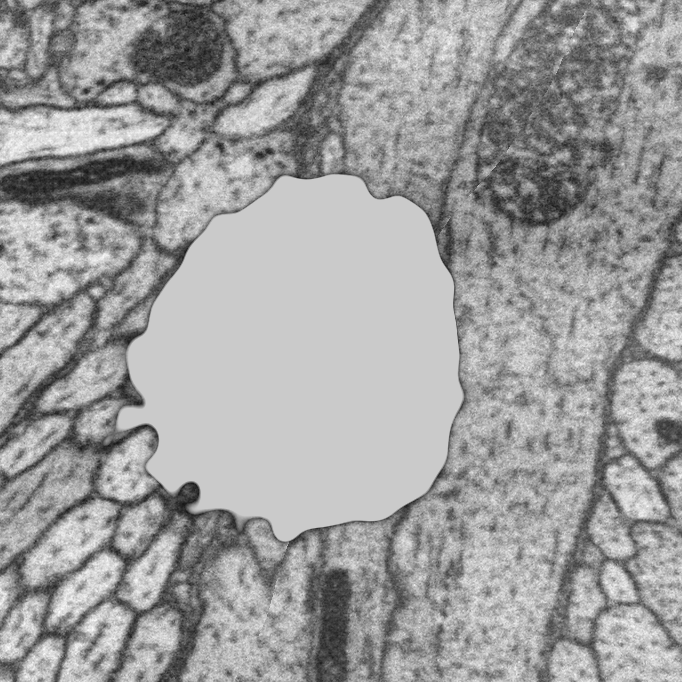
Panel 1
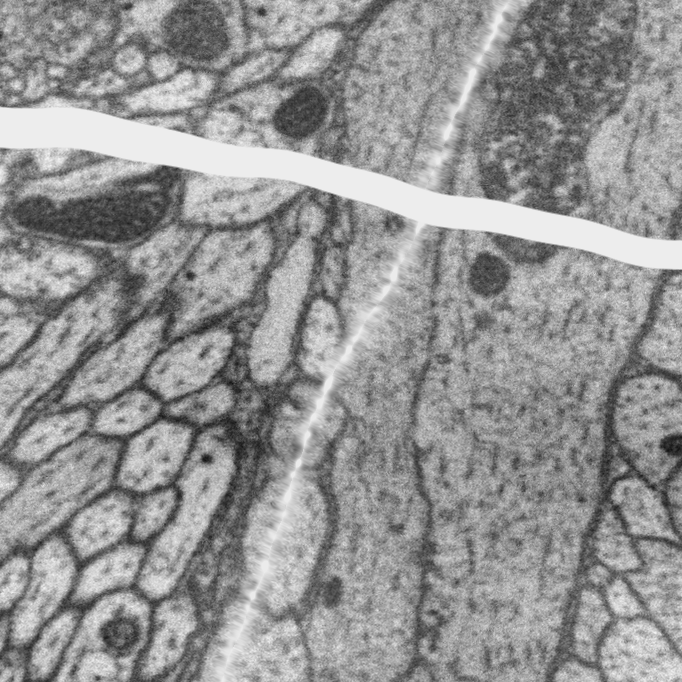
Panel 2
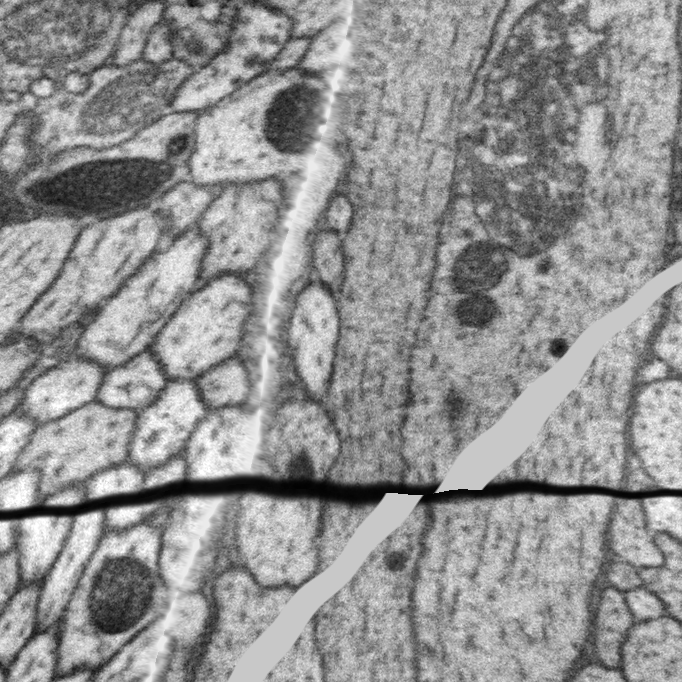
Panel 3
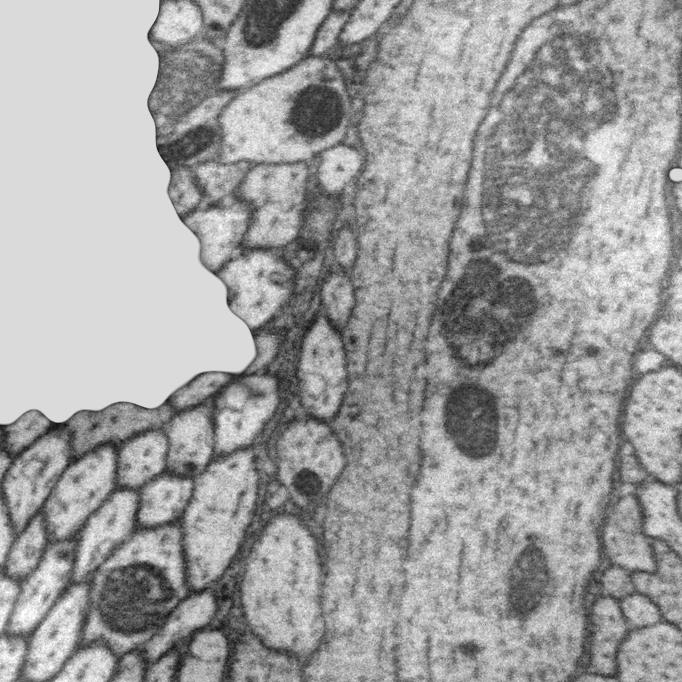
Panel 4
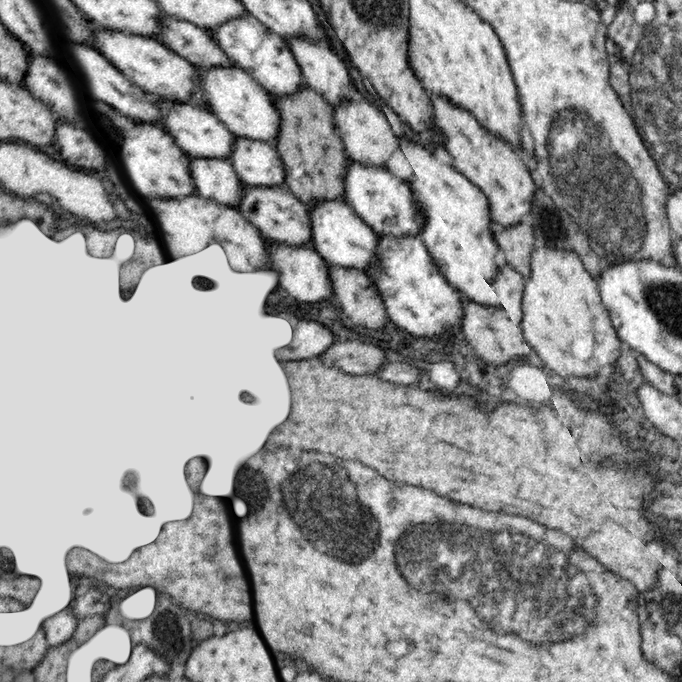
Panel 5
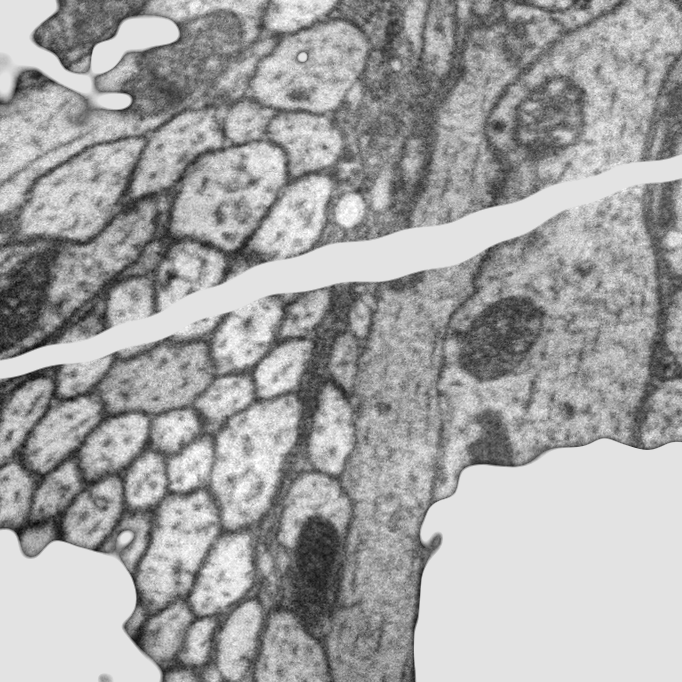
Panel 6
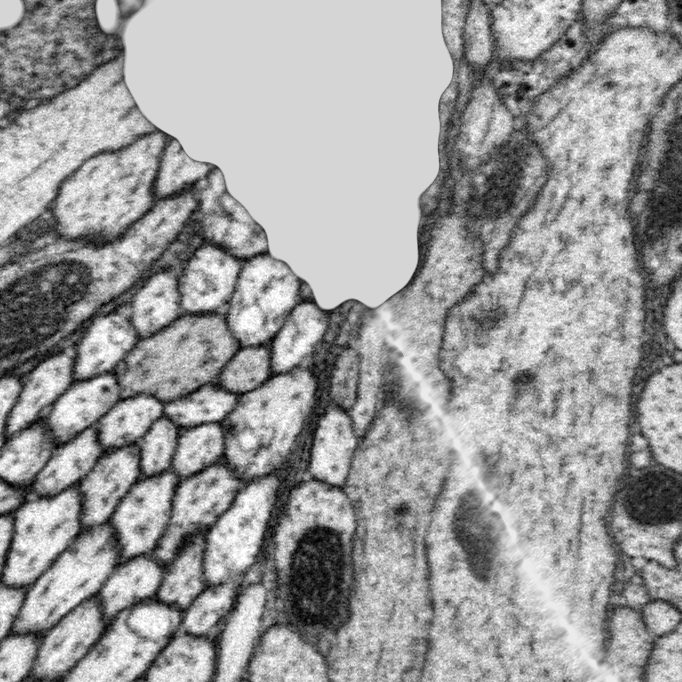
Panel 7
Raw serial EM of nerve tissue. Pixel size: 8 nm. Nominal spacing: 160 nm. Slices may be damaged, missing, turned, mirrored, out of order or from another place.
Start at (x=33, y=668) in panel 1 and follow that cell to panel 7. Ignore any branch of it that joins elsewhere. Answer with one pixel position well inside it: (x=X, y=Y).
(x=158, y=445)

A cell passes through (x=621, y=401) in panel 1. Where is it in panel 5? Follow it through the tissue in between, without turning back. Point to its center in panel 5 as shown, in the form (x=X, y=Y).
(x=246, y=673)

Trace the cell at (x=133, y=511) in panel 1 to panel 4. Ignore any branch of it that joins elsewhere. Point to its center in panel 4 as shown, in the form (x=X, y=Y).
(x=191, y=434)

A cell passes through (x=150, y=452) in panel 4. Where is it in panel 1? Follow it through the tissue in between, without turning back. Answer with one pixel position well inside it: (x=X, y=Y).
(x=88, y=529)

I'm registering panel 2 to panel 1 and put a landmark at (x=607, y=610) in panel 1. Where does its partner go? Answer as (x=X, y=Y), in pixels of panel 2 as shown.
(x=604, y=622)

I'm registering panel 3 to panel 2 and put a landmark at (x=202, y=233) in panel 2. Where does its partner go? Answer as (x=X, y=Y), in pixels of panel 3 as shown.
(x=195, y=212)

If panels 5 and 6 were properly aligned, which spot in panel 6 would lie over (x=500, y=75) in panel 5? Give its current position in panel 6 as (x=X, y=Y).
(x=63, y=180)

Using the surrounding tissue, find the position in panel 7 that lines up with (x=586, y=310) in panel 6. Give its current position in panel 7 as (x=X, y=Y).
(x=579, y=294)

